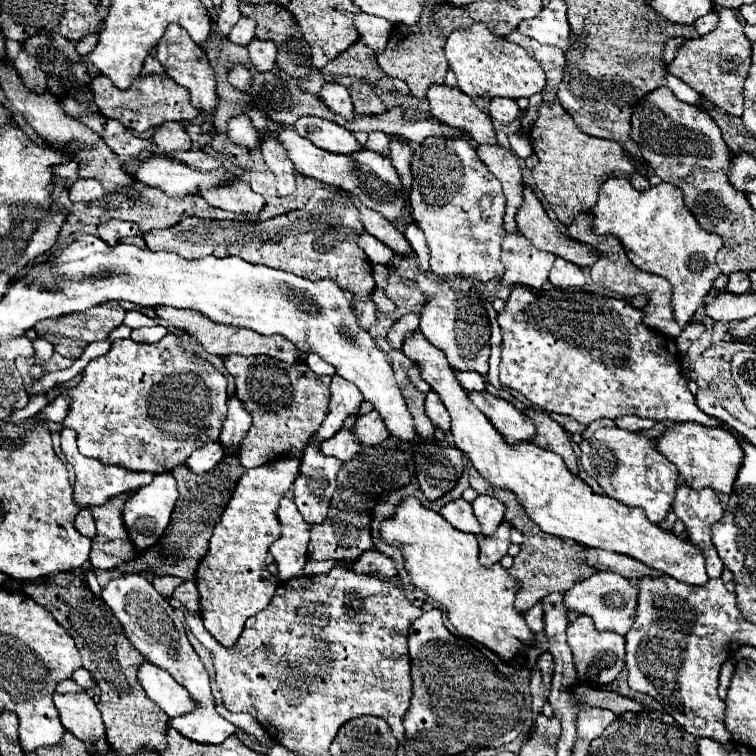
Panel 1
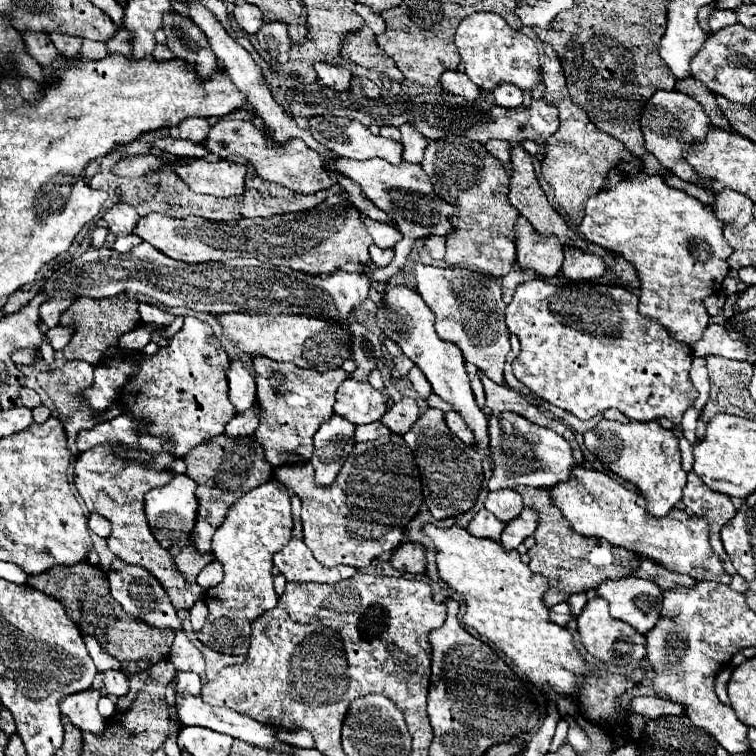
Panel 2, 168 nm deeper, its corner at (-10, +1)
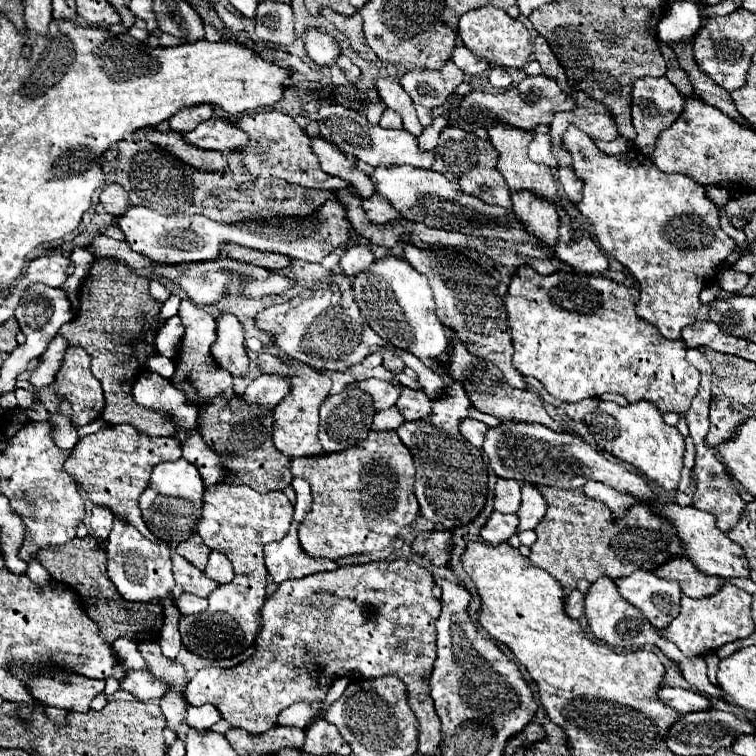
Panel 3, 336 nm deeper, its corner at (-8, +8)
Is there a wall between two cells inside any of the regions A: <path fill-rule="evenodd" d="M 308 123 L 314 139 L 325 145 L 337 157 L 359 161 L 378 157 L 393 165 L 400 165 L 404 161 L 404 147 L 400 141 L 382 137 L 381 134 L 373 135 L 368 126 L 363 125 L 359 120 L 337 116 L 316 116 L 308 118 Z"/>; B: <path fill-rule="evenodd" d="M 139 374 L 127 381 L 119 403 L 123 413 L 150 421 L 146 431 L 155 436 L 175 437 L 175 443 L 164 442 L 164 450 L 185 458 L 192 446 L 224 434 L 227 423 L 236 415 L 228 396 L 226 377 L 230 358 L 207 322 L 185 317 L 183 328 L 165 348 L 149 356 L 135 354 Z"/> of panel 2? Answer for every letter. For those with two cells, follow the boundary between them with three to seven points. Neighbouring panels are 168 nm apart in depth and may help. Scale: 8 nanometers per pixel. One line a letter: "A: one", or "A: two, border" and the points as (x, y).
A: one
B: one

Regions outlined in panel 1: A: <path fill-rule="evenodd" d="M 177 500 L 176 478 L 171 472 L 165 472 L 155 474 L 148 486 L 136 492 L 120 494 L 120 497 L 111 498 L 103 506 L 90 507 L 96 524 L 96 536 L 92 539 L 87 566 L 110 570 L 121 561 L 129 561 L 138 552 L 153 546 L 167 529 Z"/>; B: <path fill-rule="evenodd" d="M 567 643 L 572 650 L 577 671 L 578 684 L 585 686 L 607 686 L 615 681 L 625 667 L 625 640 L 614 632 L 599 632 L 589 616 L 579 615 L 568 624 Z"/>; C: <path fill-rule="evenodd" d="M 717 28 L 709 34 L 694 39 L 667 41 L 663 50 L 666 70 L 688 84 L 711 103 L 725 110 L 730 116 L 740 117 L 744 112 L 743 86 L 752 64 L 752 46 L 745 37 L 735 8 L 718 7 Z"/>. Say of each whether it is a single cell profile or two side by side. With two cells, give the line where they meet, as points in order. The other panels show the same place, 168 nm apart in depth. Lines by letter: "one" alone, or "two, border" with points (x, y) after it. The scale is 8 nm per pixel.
A: two, border (130, 493), (121, 507), (121, 521), (128, 538), (138, 551)
B: one
C: two, border (686, 40), (675, 51), (674, 58), (666, 67)

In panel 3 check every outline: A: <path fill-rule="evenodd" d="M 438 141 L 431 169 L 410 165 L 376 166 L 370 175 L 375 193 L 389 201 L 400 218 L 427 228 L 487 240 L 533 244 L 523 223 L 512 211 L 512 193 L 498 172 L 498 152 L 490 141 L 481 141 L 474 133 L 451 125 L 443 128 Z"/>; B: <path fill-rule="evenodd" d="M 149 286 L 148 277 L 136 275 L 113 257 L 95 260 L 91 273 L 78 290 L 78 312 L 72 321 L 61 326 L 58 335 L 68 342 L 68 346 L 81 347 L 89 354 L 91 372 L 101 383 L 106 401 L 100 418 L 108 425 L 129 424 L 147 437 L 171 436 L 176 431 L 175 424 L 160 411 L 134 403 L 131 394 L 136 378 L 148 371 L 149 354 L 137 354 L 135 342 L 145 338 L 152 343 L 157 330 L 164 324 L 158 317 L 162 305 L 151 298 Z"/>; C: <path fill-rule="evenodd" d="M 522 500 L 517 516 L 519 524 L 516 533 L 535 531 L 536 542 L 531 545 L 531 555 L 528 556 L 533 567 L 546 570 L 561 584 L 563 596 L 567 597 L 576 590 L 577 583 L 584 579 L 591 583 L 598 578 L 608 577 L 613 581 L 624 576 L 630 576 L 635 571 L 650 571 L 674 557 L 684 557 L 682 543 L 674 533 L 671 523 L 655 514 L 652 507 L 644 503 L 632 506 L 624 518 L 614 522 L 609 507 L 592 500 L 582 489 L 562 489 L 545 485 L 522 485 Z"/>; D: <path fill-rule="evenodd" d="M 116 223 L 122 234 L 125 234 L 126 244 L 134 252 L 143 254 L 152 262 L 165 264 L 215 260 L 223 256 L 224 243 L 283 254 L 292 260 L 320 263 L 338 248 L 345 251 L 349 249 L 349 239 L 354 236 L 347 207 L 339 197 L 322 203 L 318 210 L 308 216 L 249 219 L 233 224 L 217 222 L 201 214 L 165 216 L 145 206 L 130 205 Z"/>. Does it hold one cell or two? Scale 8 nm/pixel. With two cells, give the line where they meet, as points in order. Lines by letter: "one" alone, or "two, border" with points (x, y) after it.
A: two, border (430, 169), (441, 173), (450, 181), (455, 181), (465, 193), (511, 211)
B: one
C: two, border (536, 485), (539, 493), (546, 501), (546, 510), (534, 527), (534, 530)
D: one

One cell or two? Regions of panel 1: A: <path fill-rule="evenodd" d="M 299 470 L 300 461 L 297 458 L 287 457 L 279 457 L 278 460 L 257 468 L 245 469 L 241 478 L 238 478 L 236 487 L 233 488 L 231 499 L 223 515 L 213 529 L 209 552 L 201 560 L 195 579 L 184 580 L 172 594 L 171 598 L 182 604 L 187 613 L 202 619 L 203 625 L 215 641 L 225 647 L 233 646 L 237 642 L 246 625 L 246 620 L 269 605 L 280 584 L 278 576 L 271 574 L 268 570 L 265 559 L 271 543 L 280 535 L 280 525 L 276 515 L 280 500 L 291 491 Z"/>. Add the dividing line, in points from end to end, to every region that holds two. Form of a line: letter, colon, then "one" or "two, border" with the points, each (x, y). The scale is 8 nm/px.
A: two, border (194, 580), (200, 595), (201, 618)

